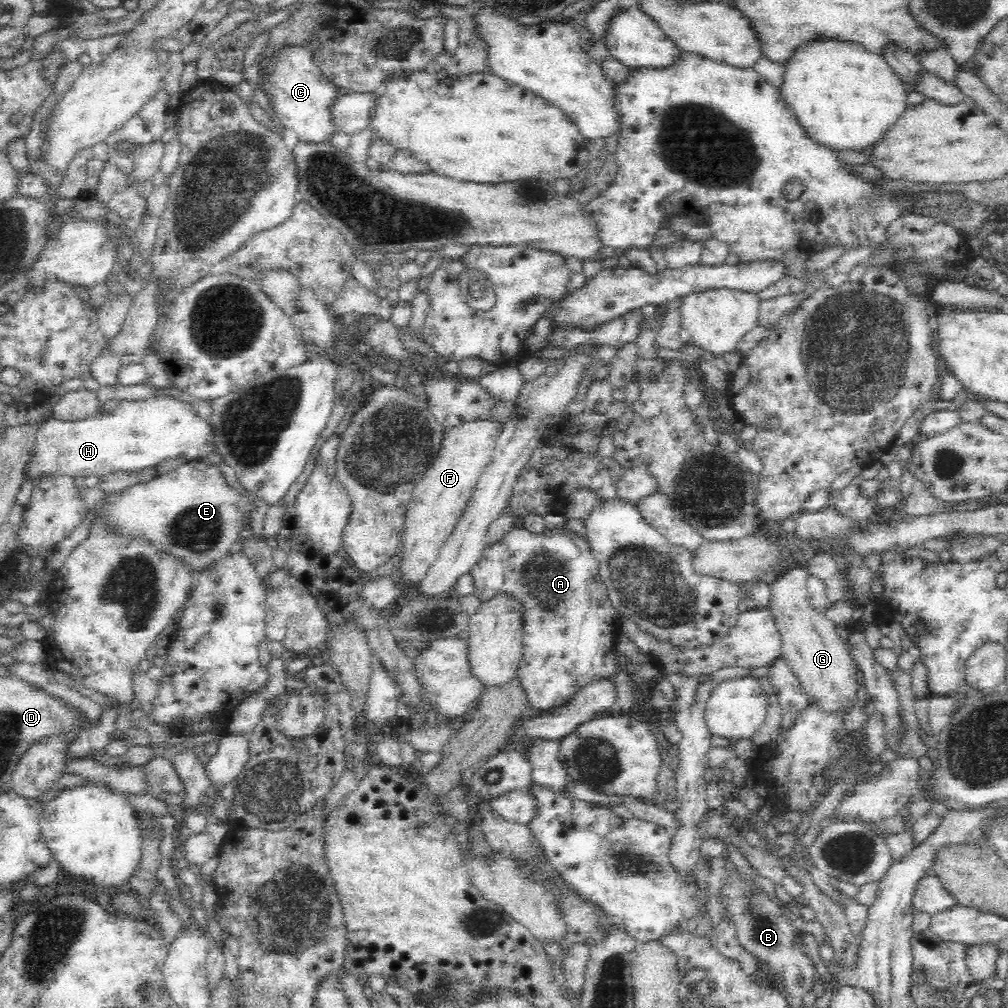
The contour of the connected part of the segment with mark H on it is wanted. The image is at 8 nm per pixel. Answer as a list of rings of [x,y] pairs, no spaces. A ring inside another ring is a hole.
[[[160,388],[158,394],[146,396],[146,400],[121,400],[119,407],[109,415],[99,413],[88,419],[63,421],[51,416],[40,422],[35,429],[35,443],[33,444],[33,457],[28,461],[24,474],[33,484],[36,479],[44,477],[50,472],[66,474],[72,477],[99,477],[114,474],[114,472],[134,472],[143,468],[156,467],[168,458],[184,457],[187,461],[198,461],[214,454],[217,450],[213,442],[213,430],[209,419],[202,418],[186,400],[178,400],[175,396],[164,394]]]

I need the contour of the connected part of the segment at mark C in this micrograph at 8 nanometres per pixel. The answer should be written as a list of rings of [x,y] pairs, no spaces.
[[[300,46],[288,48],[286,52],[279,52],[272,57],[268,65],[268,78],[264,85],[259,85],[265,94],[272,96],[272,107],[274,107],[274,114],[277,123],[281,125],[281,129],[290,129],[296,132],[299,141],[312,144],[328,144],[330,143],[331,136],[339,132],[337,126],[333,121],[333,110],[331,108],[337,101],[336,83],[330,81],[328,77],[324,77],[324,73],[320,71],[318,66],[314,65],[312,53]]]

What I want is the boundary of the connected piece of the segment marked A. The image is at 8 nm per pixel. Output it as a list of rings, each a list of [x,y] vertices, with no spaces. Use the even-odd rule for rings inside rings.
[[[519,525],[494,543],[494,546],[488,546],[469,574],[474,585],[473,594],[480,601],[490,600],[498,592],[507,592],[517,596],[525,608],[523,657],[517,674],[526,691],[529,707],[542,710],[561,707],[591,682],[604,679],[614,681],[614,650],[620,632],[620,612],[606,596],[598,564],[585,538],[569,530],[546,529],[544,534],[534,534]]]

